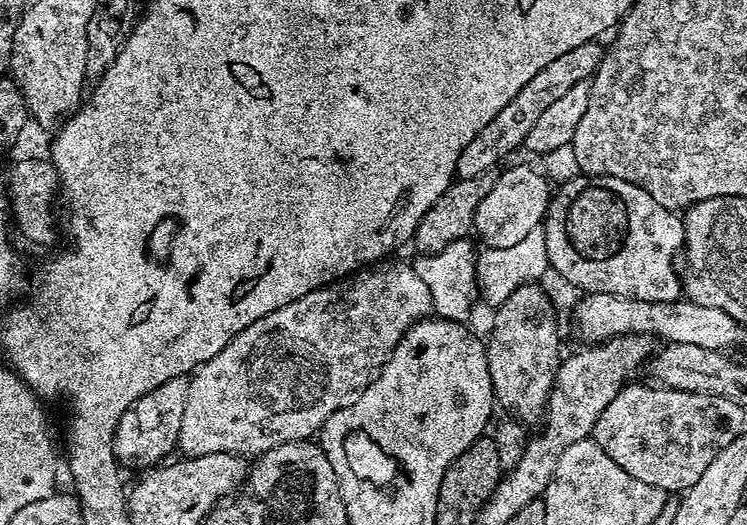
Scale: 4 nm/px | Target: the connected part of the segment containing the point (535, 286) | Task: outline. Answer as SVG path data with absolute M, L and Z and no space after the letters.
M530 283L517 288L505 302L495 309L494 324L486 343L490 365L493 399L507 412L512 412L530 428L541 422L547 398L562 364L556 336L556 322L551 318L552 304L539 283Z

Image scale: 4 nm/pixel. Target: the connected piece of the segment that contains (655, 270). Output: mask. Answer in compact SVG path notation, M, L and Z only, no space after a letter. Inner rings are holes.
M566 180L553 183L549 190L548 208L540 224L543 238L546 241L546 262L550 276L557 280L562 287L584 300L607 297L627 303L660 302L669 294L668 292L668 263L672 260L674 252L674 232L664 221L664 216L659 207L649 202L642 194L618 184L618 194L628 196L626 200L632 202L630 220L632 220L632 234L628 238L626 252L620 254L620 262L608 262L606 266L598 268L596 280L584 274L574 272L574 262L570 262L570 248L562 230L564 222L564 208L566 208ZM614 264L614 266L612 266Z

